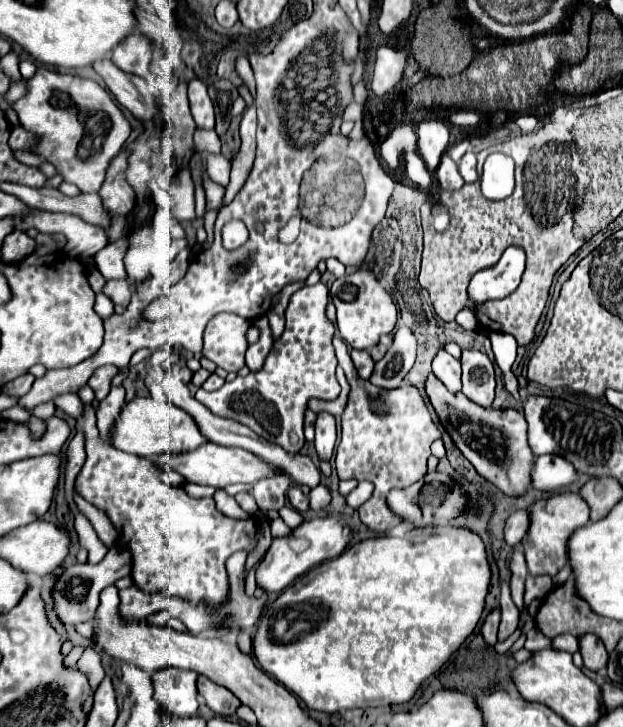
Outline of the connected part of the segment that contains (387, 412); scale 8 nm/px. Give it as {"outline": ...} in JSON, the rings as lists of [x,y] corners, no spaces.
{"outline":[[[341,337],[333,339],[339,367],[351,385],[349,403],[341,415],[341,443],[335,455],[335,469],[339,477],[351,477],[357,481],[371,481],[375,491],[371,499],[357,509],[359,519],[375,533],[387,533],[403,519],[395,515],[387,505],[387,493],[391,489],[407,489],[427,473],[427,459],[431,455],[431,443],[441,439],[441,431],[433,423],[425,397],[413,385],[399,389],[381,389],[357,375],[357,369],[349,357],[349,349]]]}

